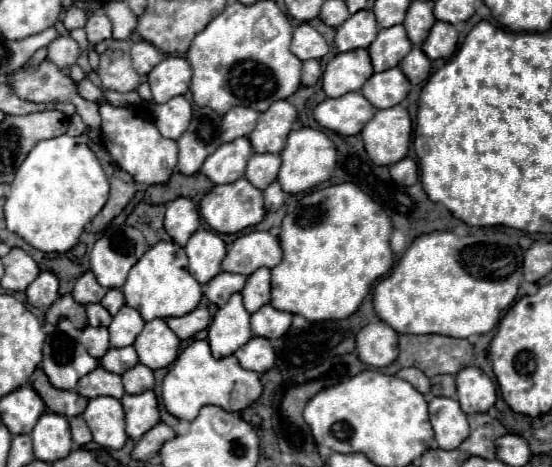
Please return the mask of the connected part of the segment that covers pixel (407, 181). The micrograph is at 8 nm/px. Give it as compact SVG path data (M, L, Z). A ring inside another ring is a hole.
M411 157L401 159L399 163L391 165L391 177L399 183L399 185L413 185L419 179L419 169L417 163Z

